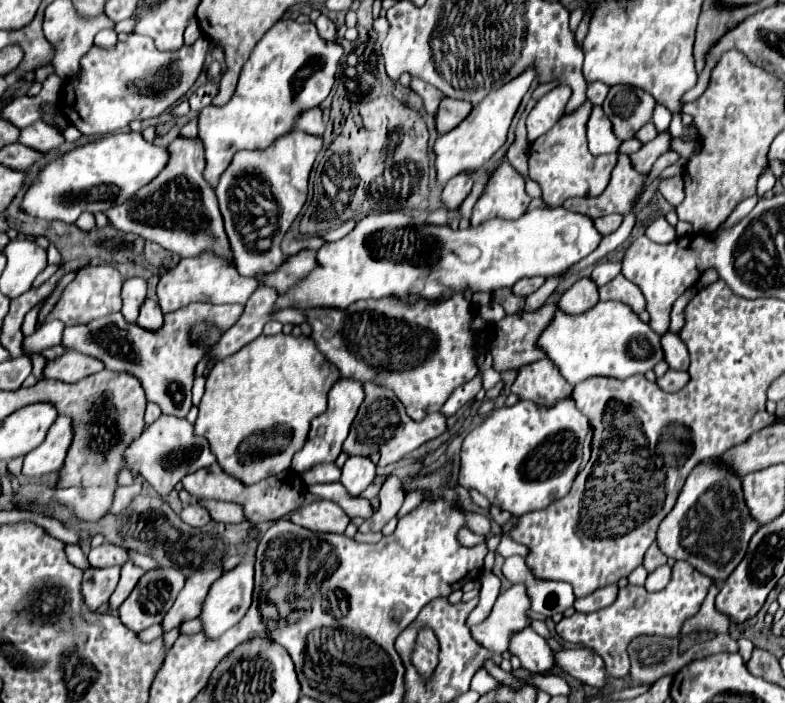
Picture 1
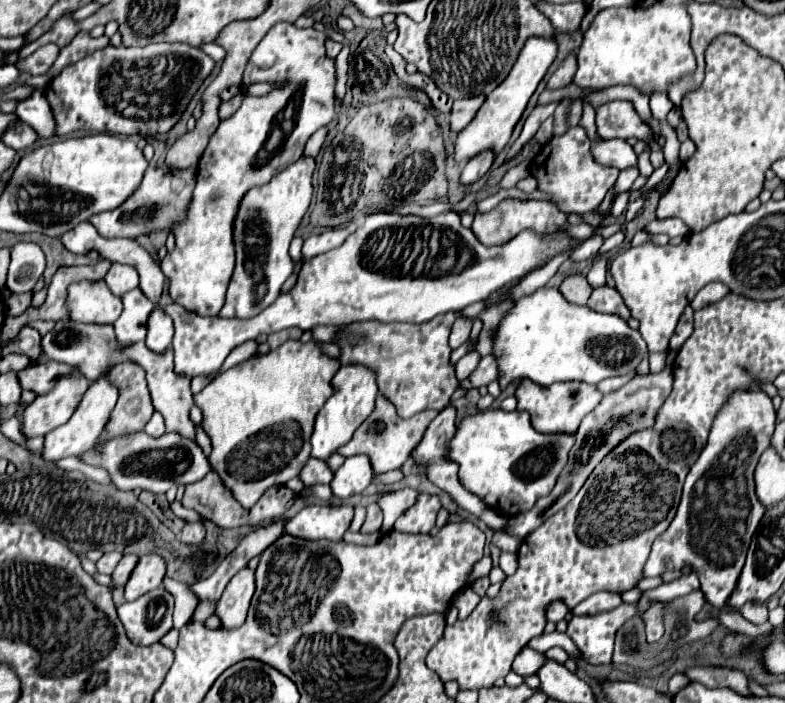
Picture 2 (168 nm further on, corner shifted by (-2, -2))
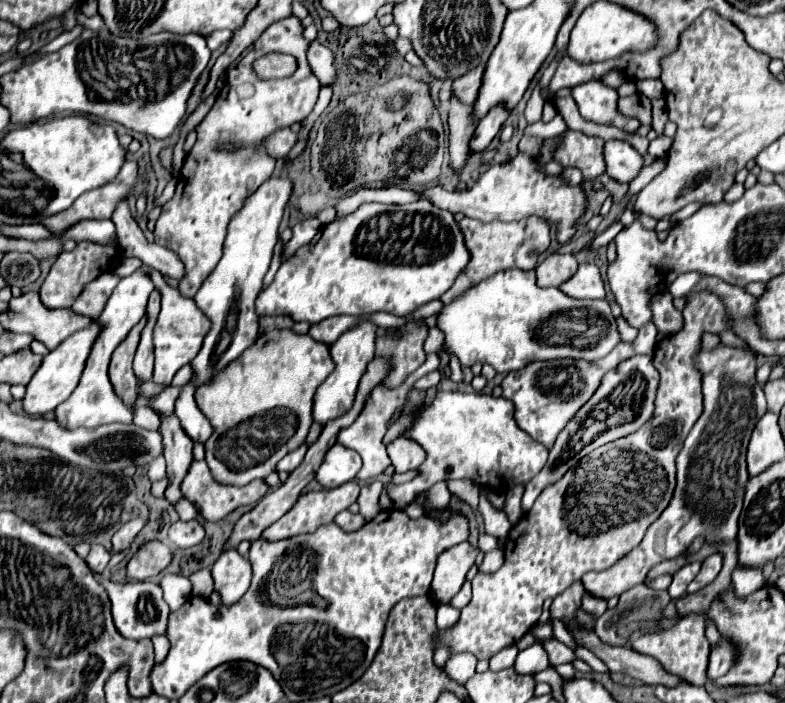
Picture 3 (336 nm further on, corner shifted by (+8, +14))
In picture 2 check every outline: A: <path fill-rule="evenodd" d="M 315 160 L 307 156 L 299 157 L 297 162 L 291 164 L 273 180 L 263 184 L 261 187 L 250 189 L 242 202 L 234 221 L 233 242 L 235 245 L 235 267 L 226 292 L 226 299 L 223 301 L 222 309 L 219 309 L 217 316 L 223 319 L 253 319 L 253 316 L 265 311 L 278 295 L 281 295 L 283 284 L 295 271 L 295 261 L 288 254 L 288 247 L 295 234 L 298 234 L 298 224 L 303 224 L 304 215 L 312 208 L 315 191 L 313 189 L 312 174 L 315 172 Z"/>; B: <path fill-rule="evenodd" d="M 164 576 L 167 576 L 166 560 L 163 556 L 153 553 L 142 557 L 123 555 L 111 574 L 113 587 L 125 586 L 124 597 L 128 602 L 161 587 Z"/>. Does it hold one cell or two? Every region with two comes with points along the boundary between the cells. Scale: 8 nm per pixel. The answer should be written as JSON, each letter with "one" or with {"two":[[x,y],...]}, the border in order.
{"A":"one","B":{"two":[[139,557],[132,571],[125,585]]}}

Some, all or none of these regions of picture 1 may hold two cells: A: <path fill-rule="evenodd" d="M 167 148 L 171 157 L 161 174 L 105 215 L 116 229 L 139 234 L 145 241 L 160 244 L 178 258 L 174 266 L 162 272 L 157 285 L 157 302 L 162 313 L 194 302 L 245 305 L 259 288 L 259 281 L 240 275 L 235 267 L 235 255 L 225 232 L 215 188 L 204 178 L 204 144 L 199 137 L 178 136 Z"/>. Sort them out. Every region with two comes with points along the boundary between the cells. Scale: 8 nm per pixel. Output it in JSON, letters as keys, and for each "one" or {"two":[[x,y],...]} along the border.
{"A":{"two":[[178,259],[199,256],[202,253],[210,252],[222,257],[234,266]]}}

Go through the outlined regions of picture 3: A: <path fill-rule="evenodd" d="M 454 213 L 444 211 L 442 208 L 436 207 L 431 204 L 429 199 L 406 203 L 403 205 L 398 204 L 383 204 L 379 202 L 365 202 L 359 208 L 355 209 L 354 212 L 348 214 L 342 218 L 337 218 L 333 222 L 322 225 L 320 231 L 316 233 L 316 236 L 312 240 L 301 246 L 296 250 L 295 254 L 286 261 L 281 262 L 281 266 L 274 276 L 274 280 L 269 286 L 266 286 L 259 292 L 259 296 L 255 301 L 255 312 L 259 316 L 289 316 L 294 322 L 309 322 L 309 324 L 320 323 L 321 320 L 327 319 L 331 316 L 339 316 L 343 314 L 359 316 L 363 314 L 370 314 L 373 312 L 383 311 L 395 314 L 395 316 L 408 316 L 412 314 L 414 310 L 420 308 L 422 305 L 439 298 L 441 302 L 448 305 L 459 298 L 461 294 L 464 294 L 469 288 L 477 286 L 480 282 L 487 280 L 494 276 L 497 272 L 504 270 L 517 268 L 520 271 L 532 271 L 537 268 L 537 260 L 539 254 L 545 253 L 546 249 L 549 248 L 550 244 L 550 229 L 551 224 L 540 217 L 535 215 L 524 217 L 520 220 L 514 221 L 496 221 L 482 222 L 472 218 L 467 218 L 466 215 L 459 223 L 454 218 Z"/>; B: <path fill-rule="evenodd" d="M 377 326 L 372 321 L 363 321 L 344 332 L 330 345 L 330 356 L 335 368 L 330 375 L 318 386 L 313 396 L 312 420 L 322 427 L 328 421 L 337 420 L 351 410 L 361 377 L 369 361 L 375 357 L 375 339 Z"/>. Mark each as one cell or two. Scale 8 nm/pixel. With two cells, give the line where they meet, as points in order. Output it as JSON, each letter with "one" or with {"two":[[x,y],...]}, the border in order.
{"A":{"two":[[459,223],[459,230],[469,251],[470,258],[451,286],[439,298]]},"B":"one"}

